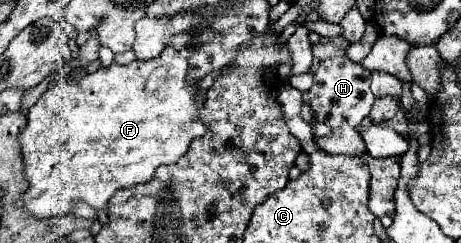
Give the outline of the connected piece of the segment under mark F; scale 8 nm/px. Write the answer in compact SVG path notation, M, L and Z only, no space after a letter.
M167 48L149 62L133 60L127 66L111 64L93 74L52 83L37 104L27 110L27 126L19 134L25 166L25 192L21 194L25 210L37 220L49 220L53 216L71 214L77 202L85 202L95 214L107 214L109 198L117 190L149 182L161 164L177 162L191 140L207 132L207 126L197 120L205 102L195 98L199 84L189 86L189 82L185 82L189 56L191 50L173 52Z

